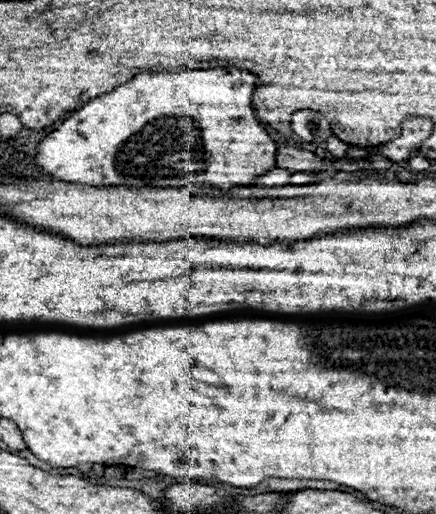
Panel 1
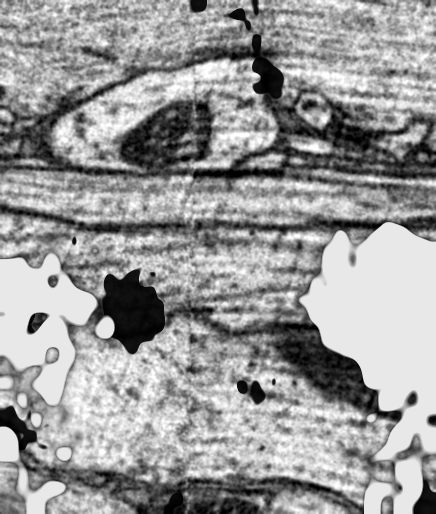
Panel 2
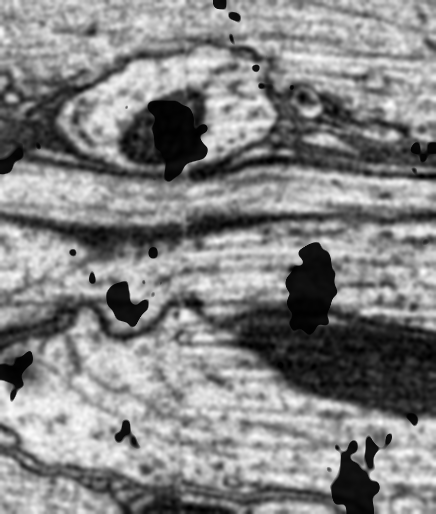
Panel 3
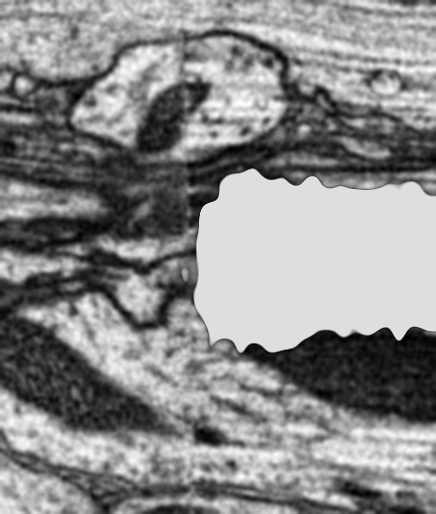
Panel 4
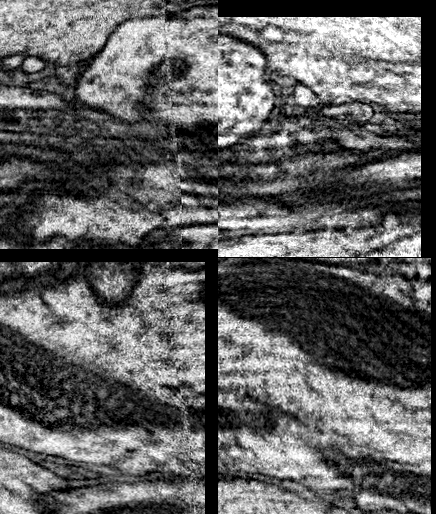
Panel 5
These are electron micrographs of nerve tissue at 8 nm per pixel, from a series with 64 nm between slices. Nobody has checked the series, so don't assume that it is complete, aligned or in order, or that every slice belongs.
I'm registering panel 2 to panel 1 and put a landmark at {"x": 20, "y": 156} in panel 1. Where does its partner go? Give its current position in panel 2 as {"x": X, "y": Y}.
{"x": 17, "y": 146}

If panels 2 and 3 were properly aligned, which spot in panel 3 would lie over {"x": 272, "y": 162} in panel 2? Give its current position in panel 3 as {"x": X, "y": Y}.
{"x": 268, "y": 153}

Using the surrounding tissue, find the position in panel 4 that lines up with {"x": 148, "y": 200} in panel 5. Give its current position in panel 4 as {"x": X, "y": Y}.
{"x": 157, "y": 230}

